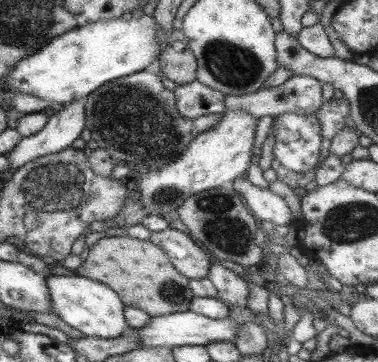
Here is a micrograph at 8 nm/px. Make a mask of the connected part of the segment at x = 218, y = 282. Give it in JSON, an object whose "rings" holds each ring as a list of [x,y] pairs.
{"rings":[[[216,261],[208,266],[206,278],[216,288],[217,299],[227,307],[246,307],[249,294],[247,282],[235,276],[232,271],[220,266]]]}

